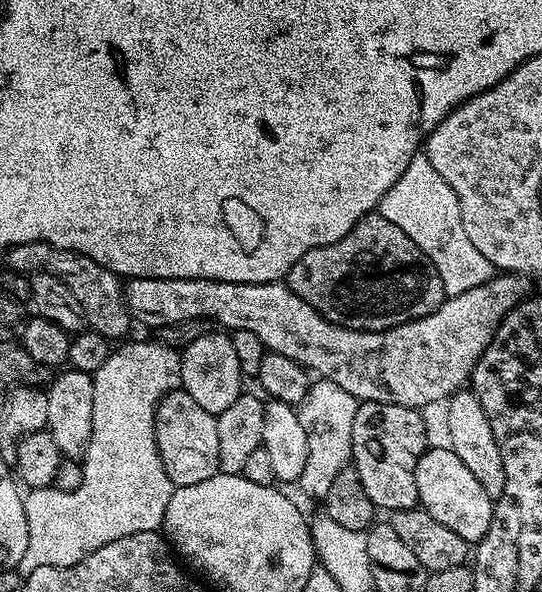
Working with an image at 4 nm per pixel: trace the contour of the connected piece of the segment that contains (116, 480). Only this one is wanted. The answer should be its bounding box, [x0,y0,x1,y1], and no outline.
[19,342,181,576]

